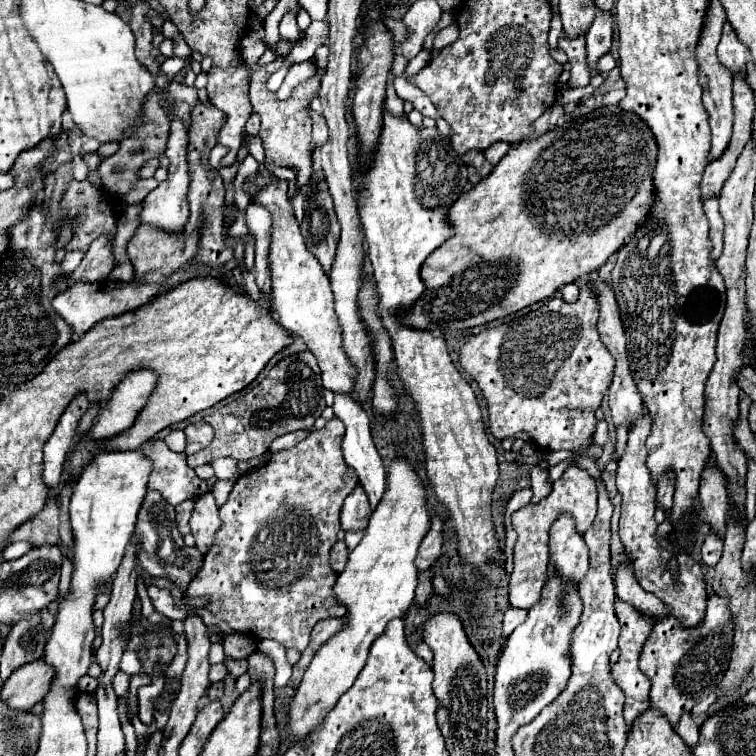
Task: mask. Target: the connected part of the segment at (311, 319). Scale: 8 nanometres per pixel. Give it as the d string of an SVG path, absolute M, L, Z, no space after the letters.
M272 181L272 185L254 193L252 201L264 205L272 213L272 243L268 261L272 271L272 309L278 313L280 325L302 337L310 347L322 369L322 383L326 389L352 395L352 383L356 383L356 367L352 367L344 355L342 331L334 313L330 281L318 259L306 249L292 203L288 199L288 181Z

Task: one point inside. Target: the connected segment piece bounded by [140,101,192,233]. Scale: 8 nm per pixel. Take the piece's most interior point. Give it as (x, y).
(166, 207)

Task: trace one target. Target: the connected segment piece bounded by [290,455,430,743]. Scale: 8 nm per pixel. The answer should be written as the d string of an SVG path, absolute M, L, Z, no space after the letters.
M396 455L386 475L386 491L370 517L366 535L350 553L348 565L338 575L334 587L336 599L348 609L348 627L334 635L314 655L290 705L290 735L294 743L302 743L324 721L340 695L352 687L358 673L364 669L372 641L384 633L390 619L402 617L412 605L418 581L418 567L414 559L424 535L430 529L426 505L428 497L422 479L404 455Z

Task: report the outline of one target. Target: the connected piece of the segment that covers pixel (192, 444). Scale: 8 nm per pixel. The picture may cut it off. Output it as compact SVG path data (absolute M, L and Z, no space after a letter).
M204 421L190 423L184 429L184 433L186 433L186 449L184 449L186 455L192 455L192 453L208 447L212 443L212 435L214 435L212 427L208 423L204 423Z

